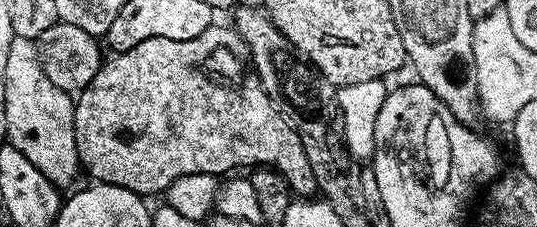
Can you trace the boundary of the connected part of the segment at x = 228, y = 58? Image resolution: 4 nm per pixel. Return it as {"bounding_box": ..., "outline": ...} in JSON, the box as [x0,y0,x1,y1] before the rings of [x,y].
{"bounding_box":[74,23,317,199],"outline":[[[213,23],[202,35],[194,35],[194,39],[146,39],[138,43],[138,47],[130,47],[130,51],[122,51],[109,56],[101,64],[100,70],[90,79],[90,83],[81,89],[74,101],[74,139],[76,150],[80,156],[83,172],[92,176],[93,182],[101,185],[117,185],[141,195],[148,193],[163,194],[176,179],[195,173],[213,173],[215,175],[228,175],[233,171],[240,171],[243,165],[249,167],[263,167],[279,173],[287,183],[289,189],[297,198],[312,199],[317,196],[316,176],[310,167],[310,159],[306,159],[306,147],[295,133],[294,127],[276,109],[274,103],[267,97],[259,77],[250,68],[250,58],[244,41],[240,38],[235,28],[228,29],[220,23]]]}

